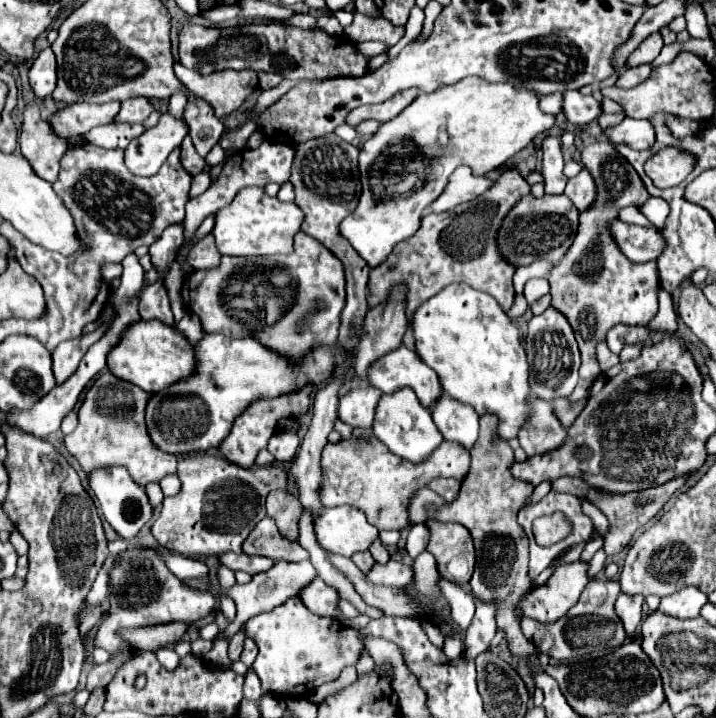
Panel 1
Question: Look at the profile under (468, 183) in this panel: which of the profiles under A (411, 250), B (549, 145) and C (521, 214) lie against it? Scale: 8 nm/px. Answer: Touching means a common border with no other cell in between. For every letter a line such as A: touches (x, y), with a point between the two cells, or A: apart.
A: touches (462, 203)
B: apart
C: apart

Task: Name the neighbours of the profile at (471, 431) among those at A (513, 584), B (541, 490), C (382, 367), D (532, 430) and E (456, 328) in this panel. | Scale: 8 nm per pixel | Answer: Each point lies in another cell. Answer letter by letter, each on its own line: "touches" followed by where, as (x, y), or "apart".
A: touches (478, 432)
B: apart
C: touches (436, 400)
D: apart
E: touches (461, 402)

